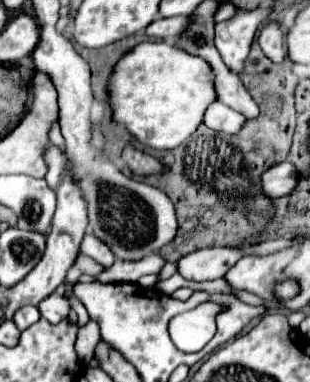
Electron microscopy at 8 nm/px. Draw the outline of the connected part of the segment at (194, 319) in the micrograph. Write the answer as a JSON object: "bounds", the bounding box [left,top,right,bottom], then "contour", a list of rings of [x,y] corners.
{"bounds":[169,303,221,353],"contour":[[[203,303],[201,307],[181,313],[169,321],[169,335],[177,349],[185,353],[201,351],[215,335],[215,317],[221,307],[215,303]]]}

